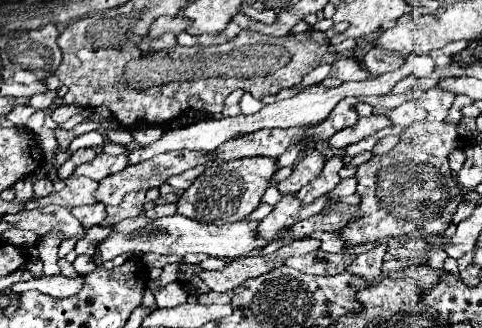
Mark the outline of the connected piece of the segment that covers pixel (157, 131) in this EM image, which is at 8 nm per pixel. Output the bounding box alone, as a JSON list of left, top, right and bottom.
[132,126,163,145]

